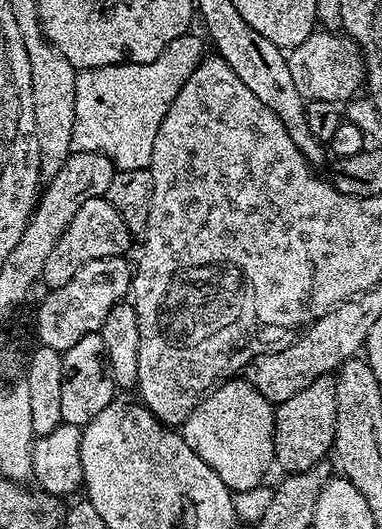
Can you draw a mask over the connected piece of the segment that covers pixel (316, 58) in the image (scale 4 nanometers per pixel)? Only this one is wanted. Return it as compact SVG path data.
M317 29L301 45L288 52L295 89L299 89L307 101L322 99L344 104L358 94L356 91L360 87L362 90L366 86L365 57L361 53L361 46L354 39L337 33L333 29Z

